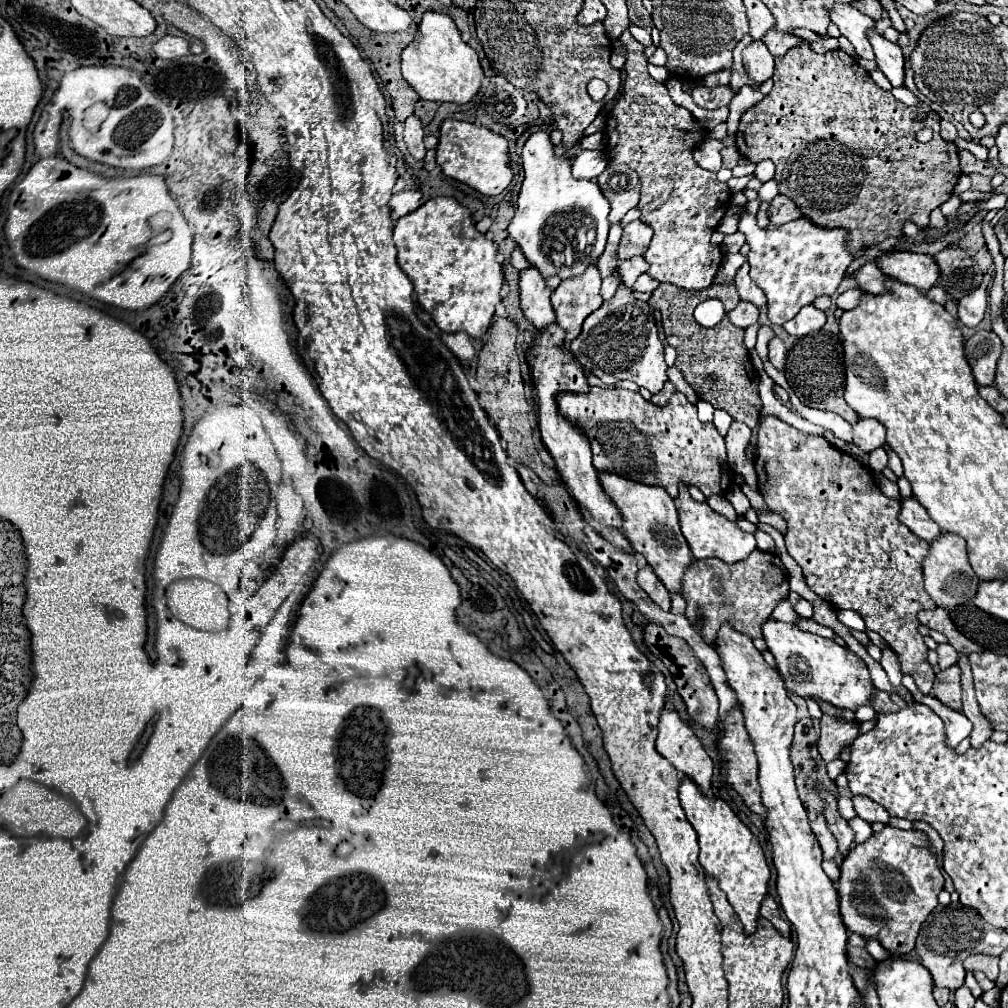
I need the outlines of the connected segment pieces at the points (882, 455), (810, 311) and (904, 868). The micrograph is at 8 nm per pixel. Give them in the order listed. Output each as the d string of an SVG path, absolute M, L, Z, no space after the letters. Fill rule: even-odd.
M877 448L869 454L869 466L875 470L875 472L881 472L885 466L887 466L887 452L883 448Z
M807 304L805 308L801 308L797 312L797 316L793 320L785 322L783 328L791 336L801 338L801 336L807 336L807 334L813 334L813 332L821 330L825 326L825 322L827 322L827 314L823 310L819 310L819 308L815 308L813 304Z
M885 826L867 842L857 844L841 864L839 904L845 926L863 938L879 940L883 948L897 956L915 948L917 932L939 904L937 894L941 890L943 874L929 836L921 830Z

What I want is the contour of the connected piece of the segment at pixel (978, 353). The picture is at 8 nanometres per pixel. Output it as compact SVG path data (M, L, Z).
M977 330L965 342L965 356L979 386L991 386L1003 344L993 330Z

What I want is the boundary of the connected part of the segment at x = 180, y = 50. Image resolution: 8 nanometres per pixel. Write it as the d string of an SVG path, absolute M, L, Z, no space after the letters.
M163 36L163 38L153 46L153 52L155 52L159 58L175 60L175 58L181 58L181 56L189 54L189 42L187 42L185 38L179 38L179 36Z

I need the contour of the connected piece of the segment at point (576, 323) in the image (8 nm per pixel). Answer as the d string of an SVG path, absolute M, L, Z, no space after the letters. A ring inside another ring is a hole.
M589 266L581 276L563 280L553 292L551 304L557 312L557 324L565 330L567 344L581 332L583 320L603 304L599 286L601 274L595 266Z

